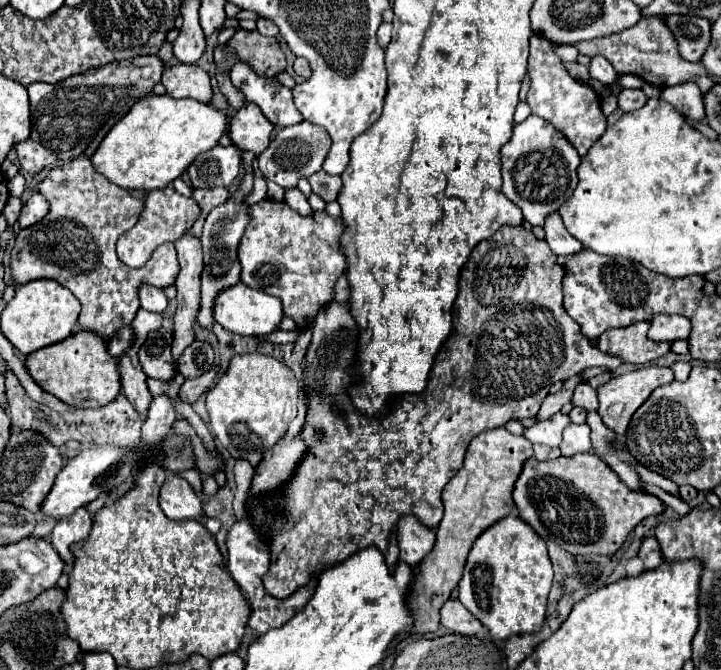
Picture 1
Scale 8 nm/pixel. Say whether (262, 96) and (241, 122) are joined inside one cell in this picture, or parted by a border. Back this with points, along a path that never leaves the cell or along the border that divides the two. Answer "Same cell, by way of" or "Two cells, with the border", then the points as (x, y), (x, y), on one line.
Two cells, with the border (245, 101), (257, 104), (265, 118), (274, 127)

